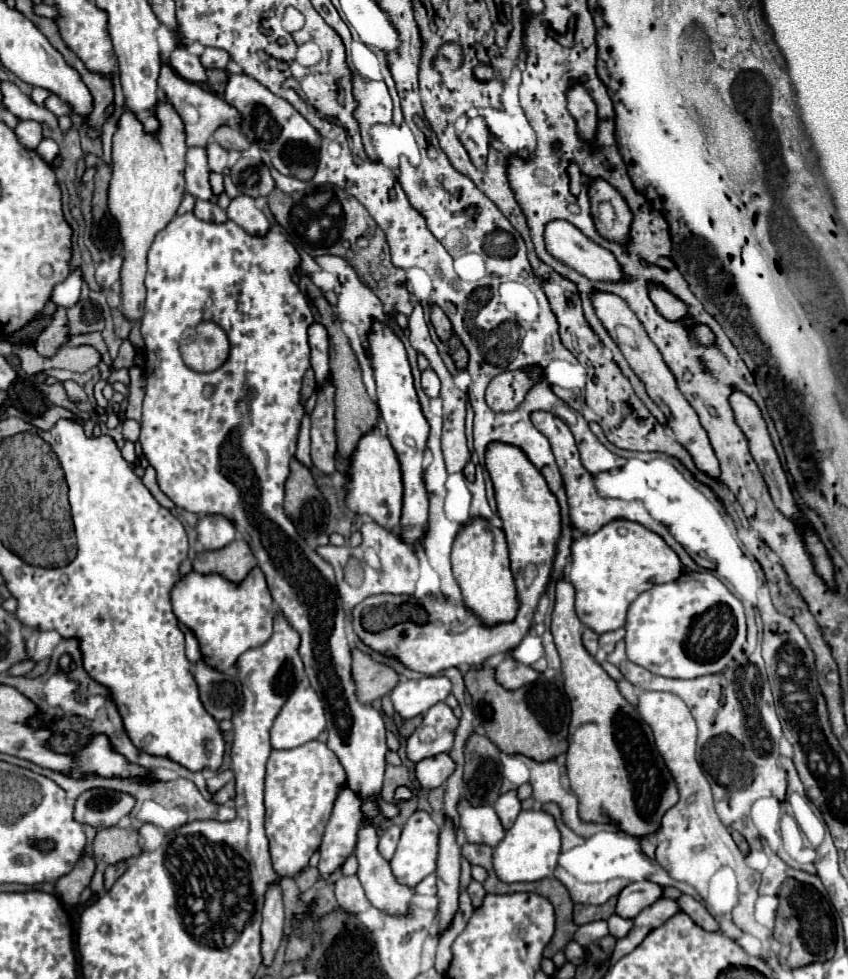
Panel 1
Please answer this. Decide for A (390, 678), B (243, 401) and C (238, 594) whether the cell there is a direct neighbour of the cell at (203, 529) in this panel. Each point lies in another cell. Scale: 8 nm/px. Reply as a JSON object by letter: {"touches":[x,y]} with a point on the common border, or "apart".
{"A":"apart","B":{"touches":[222,515]},"C":"apart"}

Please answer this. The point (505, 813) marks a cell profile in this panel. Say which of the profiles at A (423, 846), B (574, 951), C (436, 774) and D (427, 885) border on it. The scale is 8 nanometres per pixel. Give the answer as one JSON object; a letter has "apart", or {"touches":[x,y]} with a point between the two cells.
{"A":"apart","B":"apart","C":"apart","D":"apart"}

